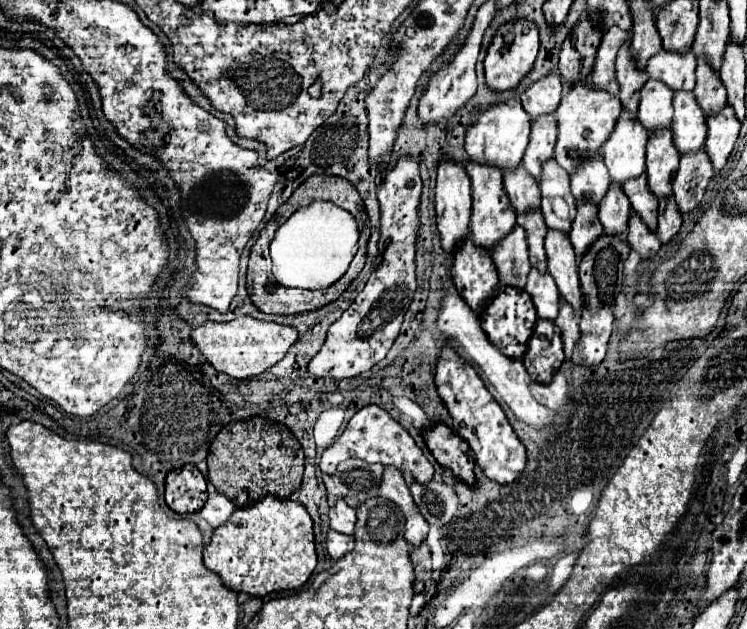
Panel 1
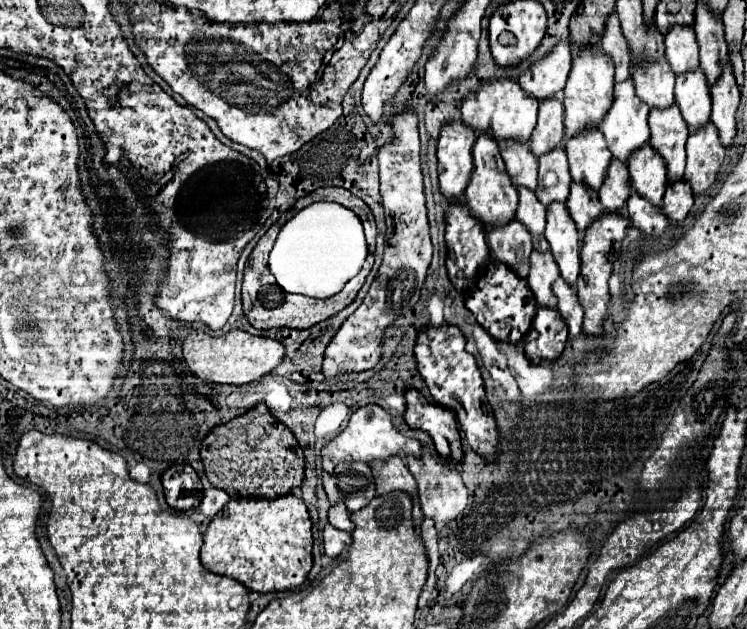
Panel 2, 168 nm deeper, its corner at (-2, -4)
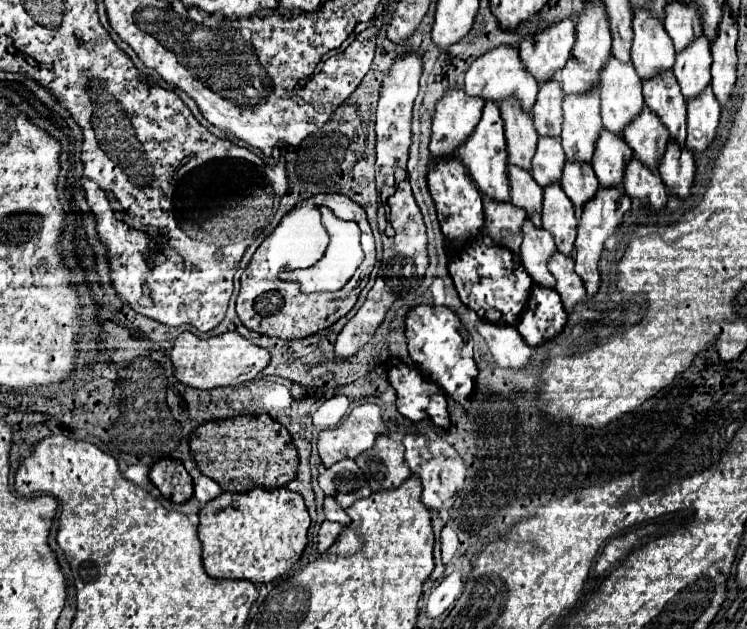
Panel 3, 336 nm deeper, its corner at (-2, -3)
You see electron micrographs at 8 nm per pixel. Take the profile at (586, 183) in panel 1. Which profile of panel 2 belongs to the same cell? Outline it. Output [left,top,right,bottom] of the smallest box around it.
[566,127,612,191]

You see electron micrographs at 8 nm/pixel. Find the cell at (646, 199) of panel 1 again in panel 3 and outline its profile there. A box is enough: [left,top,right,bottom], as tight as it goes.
[624,106,670,172]

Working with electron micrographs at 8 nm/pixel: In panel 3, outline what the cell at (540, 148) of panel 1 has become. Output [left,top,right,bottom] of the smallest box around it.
[532,78,564,136]

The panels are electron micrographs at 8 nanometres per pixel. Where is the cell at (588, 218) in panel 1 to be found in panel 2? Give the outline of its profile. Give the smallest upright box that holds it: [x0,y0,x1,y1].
[566,183,602,233]

